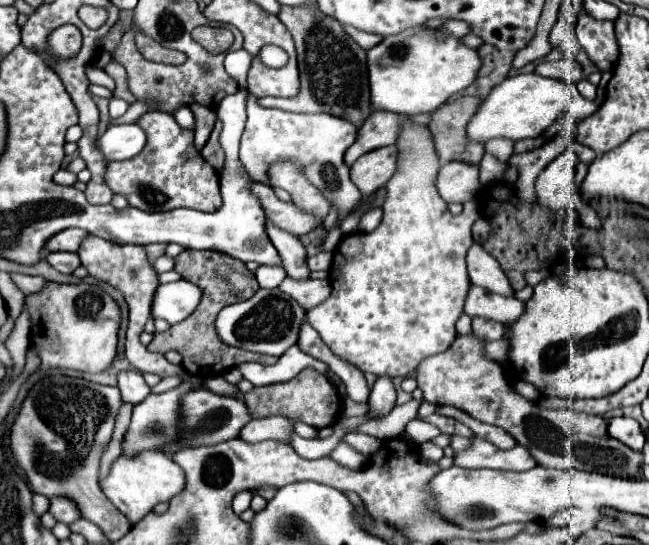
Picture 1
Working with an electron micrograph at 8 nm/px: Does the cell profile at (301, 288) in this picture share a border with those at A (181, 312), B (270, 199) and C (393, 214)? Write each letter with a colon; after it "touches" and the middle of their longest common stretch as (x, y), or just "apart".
A: apart
B: apart
C: touches (324, 299)

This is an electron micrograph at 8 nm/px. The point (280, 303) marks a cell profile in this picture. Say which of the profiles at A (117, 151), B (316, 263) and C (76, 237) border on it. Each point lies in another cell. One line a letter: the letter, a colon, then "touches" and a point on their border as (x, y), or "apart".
A: apart
B: apart
C: apart

